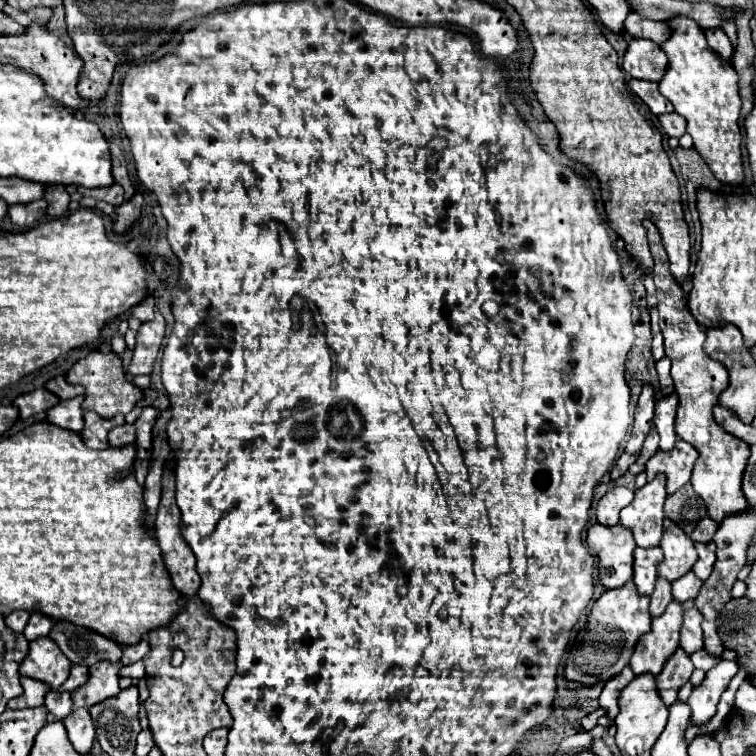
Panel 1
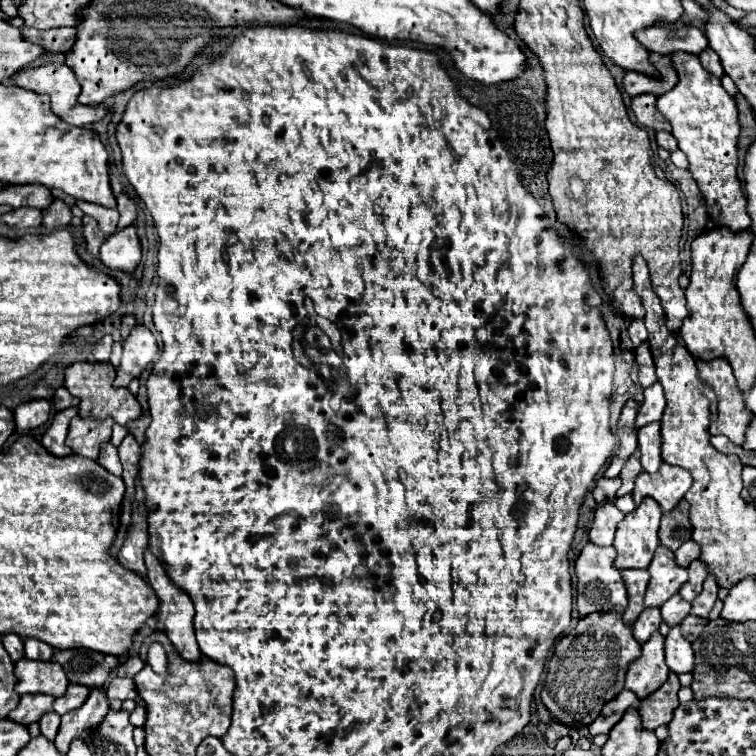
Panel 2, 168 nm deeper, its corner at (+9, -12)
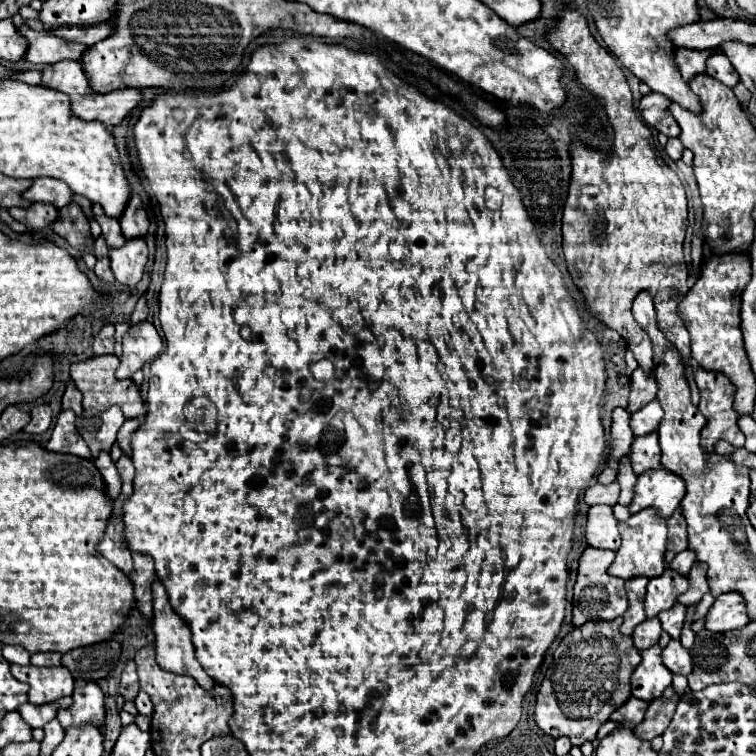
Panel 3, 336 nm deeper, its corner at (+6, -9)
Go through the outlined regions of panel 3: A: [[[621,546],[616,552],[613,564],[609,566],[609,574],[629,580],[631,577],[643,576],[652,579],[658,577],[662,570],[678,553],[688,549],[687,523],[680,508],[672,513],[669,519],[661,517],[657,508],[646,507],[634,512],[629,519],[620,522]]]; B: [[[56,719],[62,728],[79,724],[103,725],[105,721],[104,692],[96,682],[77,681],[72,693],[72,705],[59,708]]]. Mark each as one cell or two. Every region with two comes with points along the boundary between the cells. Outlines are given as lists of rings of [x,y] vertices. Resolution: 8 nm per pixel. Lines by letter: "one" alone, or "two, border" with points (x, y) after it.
A: two, border (666, 520), (667, 547), (664, 552), (664, 561), (667, 564)
B: one

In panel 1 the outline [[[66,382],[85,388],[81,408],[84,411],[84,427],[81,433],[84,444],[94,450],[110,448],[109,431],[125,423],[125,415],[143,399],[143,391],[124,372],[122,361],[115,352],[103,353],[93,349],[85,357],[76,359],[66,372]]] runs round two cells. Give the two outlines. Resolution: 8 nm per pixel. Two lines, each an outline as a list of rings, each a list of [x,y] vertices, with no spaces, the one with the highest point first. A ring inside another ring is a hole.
[[[93,349],[85,357],[77,357],[65,377],[68,384],[81,385],[85,388],[84,400],[81,404],[83,411],[96,412],[105,419],[119,414],[127,415],[135,408],[137,402],[143,399],[143,391],[124,372],[121,358],[115,352],[104,354]]]
[[[84,411],[84,427],[81,433],[84,444],[94,450],[105,450],[110,448],[109,431],[125,423],[123,414],[105,419],[96,412]]]

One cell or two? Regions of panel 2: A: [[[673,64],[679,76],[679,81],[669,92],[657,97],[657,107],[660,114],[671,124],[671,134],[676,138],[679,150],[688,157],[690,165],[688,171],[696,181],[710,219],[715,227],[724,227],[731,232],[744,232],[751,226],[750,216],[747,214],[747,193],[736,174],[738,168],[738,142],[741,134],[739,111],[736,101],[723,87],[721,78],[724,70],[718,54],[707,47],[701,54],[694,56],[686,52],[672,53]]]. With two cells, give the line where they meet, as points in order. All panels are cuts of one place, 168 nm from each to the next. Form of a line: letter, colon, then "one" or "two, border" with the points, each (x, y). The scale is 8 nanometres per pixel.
A: two, border (698, 56), (697, 58), (701, 65), (719, 79)

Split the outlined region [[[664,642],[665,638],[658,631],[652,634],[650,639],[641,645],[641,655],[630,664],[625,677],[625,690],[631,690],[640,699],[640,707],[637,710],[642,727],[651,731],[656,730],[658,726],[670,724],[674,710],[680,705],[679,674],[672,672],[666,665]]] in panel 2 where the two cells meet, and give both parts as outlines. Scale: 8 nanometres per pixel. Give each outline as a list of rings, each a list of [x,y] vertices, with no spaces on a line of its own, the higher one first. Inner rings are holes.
[[[656,633],[641,645],[641,655],[632,662],[626,672],[625,690],[631,690],[641,700],[658,690],[670,674],[665,662],[665,638]]]
[[[670,671],[668,680],[658,690],[640,701],[640,707],[637,710],[642,727],[646,730],[654,731],[658,726],[670,724],[674,710],[680,705],[678,690],[681,684],[678,676],[679,674]]]

